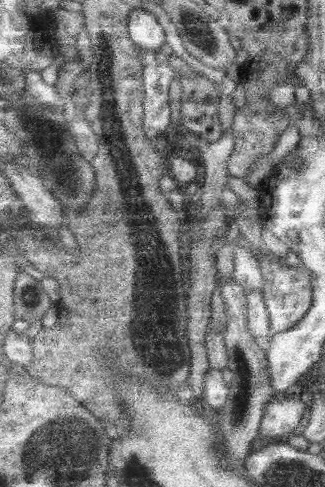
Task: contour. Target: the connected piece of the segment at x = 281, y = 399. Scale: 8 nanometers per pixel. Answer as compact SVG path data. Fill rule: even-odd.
M297 391L276 397L266 409L259 444L293 435L293 431L301 425L307 411L309 411L309 405L300 398Z

